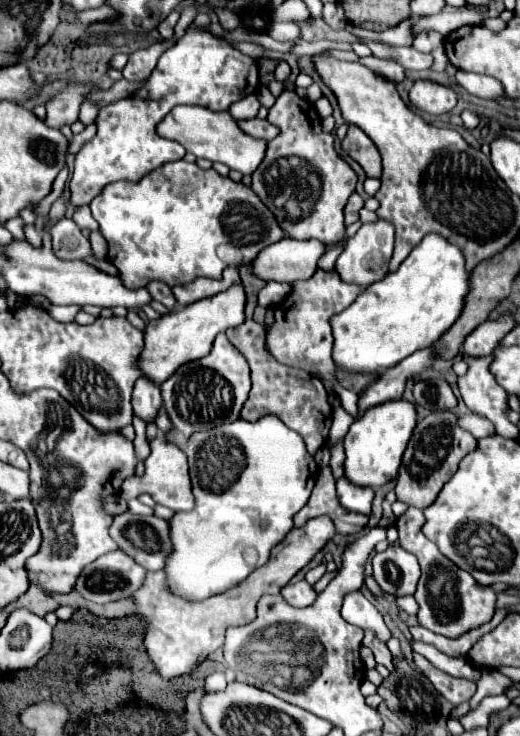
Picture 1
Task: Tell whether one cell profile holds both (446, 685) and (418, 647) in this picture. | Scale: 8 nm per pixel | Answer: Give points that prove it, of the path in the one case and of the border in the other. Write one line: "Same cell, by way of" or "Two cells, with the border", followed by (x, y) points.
Two cells, with the border (414, 653), (423, 655), (437, 669), (453, 677), (476, 682)

